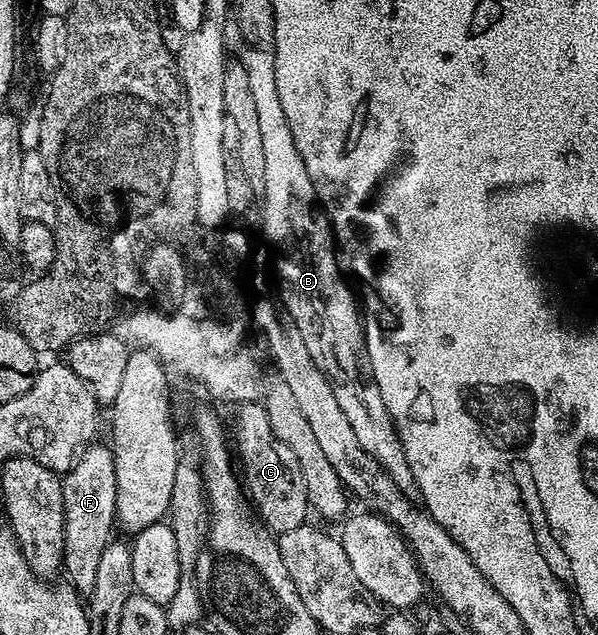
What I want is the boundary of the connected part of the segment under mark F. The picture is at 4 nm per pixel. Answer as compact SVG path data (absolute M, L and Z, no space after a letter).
M91 444L79 453L75 463L65 471L62 478L64 492L64 556L62 570L71 586L83 596L92 592L92 584L96 584L96 571L100 565L100 552L108 548L112 541L113 530L116 530L116 464L114 451L109 445Z

